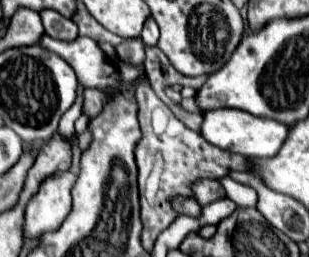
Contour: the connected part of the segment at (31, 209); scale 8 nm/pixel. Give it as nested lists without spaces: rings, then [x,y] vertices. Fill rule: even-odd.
[[[59,171],[39,183],[37,193],[25,207],[25,237],[55,231],[63,223],[71,211],[71,189],[75,181],[75,173]]]

